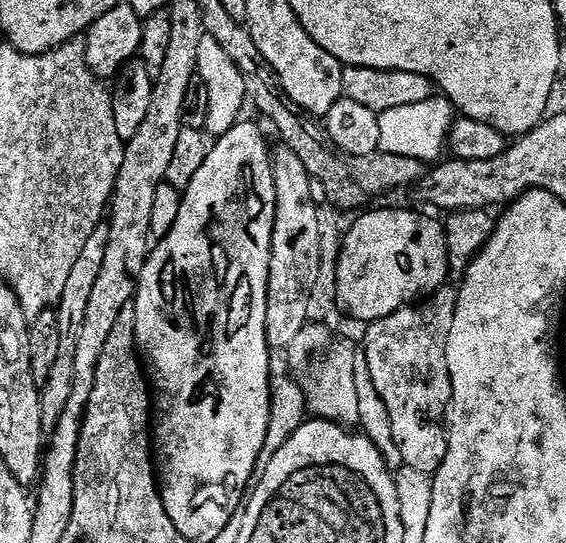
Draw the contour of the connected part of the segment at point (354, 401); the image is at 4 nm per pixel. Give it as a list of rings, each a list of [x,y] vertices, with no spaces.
[[[316,322],[306,324],[299,334],[297,344],[302,347],[301,352],[305,356],[312,352],[326,351],[325,357],[310,370],[309,381],[303,384],[308,415],[342,426],[359,425],[359,397],[355,395],[355,358],[359,354],[358,349],[353,349],[349,340],[337,340],[333,344],[332,334]]]

